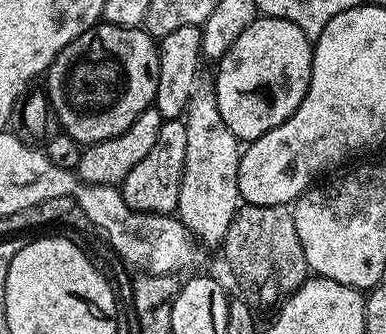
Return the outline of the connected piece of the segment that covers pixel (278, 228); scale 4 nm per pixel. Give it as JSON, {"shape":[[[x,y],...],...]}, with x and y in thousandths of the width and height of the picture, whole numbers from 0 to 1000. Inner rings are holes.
{"shape":[[[632,614],[614,626],[580,707],[575,754],[591,778],[593,811],[611,826],[614,847],[632,862],[630,886],[663,919],[671,913],[723,916],[803,826],[793,763],[772,716],[772,680],[762,680],[754,623],[733,614]]]}

